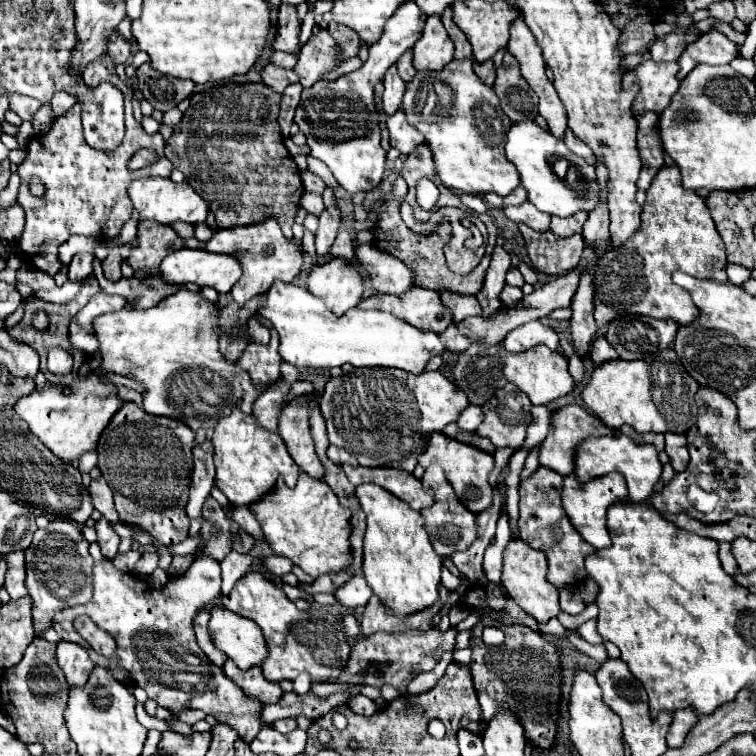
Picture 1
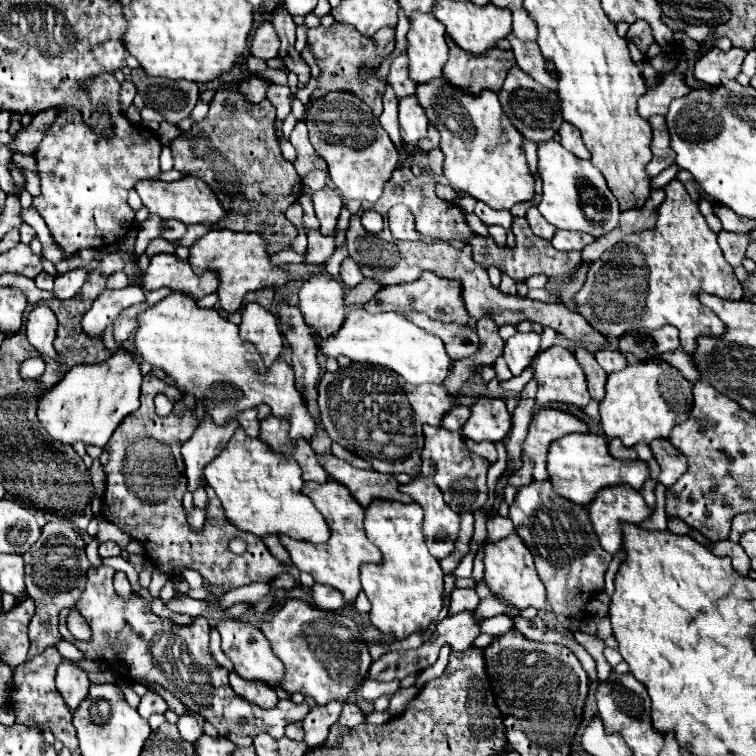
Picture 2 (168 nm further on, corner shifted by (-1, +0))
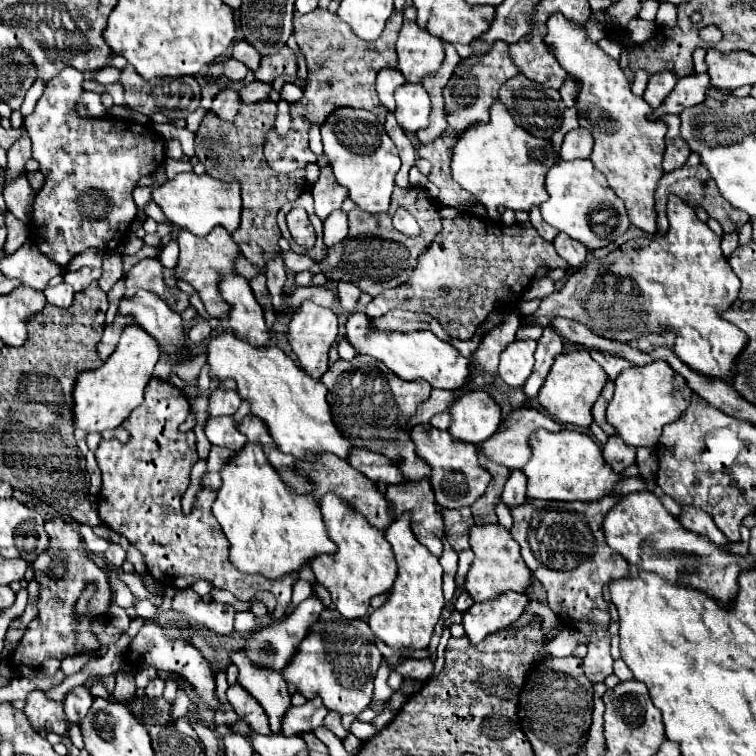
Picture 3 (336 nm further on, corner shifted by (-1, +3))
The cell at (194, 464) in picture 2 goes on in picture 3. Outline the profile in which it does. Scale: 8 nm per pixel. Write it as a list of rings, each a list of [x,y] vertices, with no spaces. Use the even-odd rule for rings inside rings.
[[[233,379],[223,381],[217,391],[209,399],[209,415],[211,417],[221,417],[221,415],[231,415],[239,409],[241,397],[237,395],[237,387]]]

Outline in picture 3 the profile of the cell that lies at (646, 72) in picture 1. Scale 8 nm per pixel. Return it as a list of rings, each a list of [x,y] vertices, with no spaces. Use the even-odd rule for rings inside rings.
[[[693,73],[689,77],[679,79],[677,85],[673,87],[673,91],[667,95],[667,99],[653,111],[653,117],[661,119],[667,113],[679,115],[683,109],[703,103],[703,99],[707,97],[705,95],[707,89],[709,89],[709,75],[707,73],[703,73],[703,75]]]

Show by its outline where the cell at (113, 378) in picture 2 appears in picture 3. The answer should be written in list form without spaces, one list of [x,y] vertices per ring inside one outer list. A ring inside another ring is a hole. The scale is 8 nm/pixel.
[[[137,323],[123,329],[121,341],[115,353],[95,371],[81,373],[73,391],[75,397],[75,427],[87,433],[101,433],[105,429],[119,427],[135,407],[143,403],[143,391],[151,379],[153,367],[159,361],[157,341]]]

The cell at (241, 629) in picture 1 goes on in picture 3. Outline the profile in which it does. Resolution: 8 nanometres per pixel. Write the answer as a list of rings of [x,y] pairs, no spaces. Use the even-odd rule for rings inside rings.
[[[233,651],[231,661],[239,667],[239,685],[247,689],[269,717],[269,727],[275,735],[281,733],[281,721],[291,707],[291,695],[281,673],[259,669],[243,657],[243,651]]]

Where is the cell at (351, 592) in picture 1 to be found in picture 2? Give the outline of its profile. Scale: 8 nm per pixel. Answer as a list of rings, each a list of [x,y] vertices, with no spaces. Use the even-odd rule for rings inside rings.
[[[313,584],[313,600],[315,606],[323,610],[341,610],[347,606],[347,600],[343,594],[335,588],[327,588],[325,584]]]

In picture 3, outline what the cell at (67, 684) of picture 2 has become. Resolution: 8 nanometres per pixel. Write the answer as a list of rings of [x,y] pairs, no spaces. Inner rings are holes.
[[[75,687],[73,691],[69,691],[69,693],[65,695],[65,701],[63,701],[67,721],[69,721],[71,725],[79,725],[81,719],[87,715],[91,703],[93,703],[93,697],[91,697],[89,689],[85,689],[85,687]]]

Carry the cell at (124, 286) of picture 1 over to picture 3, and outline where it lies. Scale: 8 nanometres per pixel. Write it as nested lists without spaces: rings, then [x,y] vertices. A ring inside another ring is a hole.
[[[117,323],[105,327],[105,333],[103,333],[103,337],[101,337],[99,345],[97,345],[97,351],[99,351],[101,361],[107,361],[109,355],[115,351],[117,341],[121,337],[121,331],[123,331],[123,325],[117,325]]]

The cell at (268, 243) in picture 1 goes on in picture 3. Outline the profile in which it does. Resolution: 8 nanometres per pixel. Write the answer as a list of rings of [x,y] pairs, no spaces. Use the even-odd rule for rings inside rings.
[[[215,227],[207,237],[195,237],[187,229],[181,229],[177,233],[177,245],[179,245],[179,261],[173,271],[173,277],[177,281],[185,281],[193,285],[193,289],[199,293],[207,313],[211,317],[227,317],[227,305],[223,305],[219,291],[217,291],[217,281],[221,275],[235,273],[233,261],[239,255],[239,247],[235,241],[231,241],[231,235],[223,227]]]

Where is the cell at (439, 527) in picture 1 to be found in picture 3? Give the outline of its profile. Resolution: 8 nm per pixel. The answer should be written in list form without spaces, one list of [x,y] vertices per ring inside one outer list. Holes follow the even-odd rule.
[[[423,479],[419,483],[407,481],[399,485],[389,485],[385,497],[389,503],[393,503],[393,517],[401,513],[411,513],[411,531],[415,539],[425,545],[435,557],[441,557],[441,537],[445,533],[445,527],[429,481]]]

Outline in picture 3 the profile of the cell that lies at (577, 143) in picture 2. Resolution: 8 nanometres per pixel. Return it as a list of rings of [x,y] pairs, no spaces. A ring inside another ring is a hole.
[[[581,127],[569,131],[561,145],[563,159],[587,159],[591,151],[593,151],[593,137],[587,129]]]

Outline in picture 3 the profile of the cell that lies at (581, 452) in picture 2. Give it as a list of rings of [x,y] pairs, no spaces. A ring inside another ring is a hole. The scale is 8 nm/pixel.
[[[537,429],[529,437],[531,457],[521,473],[527,477],[527,501],[597,501],[613,489],[613,485],[623,479],[623,475],[615,475],[611,467],[605,465],[599,445],[591,435],[579,431],[547,431]]]

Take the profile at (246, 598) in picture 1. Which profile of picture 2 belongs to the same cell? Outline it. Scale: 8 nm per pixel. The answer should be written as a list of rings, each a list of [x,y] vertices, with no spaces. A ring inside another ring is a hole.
[[[289,600],[275,608],[271,618],[259,622],[259,628],[271,642],[275,656],[285,666],[281,688],[289,694],[301,692],[317,704],[347,700],[365,680],[371,666],[367,642],[361,638],[359,626],[345,614],[319,610],[305,600]]]

